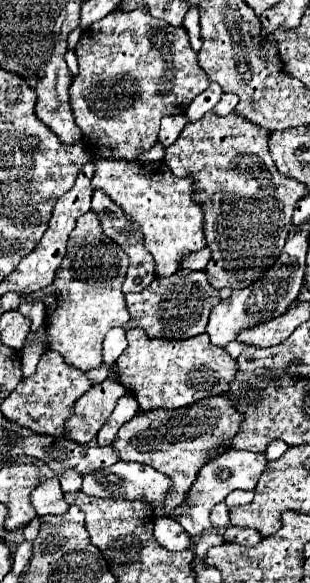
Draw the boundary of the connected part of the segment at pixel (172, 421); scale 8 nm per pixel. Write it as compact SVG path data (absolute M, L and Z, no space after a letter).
M209 397L193 403L191 407L181 407L173 411L141 411L119 429L111 447L117 451L121 461L137 461L143 465L151 465L153 469L169 475L173 481L175 495L167 499L167 507L173 509L175 505L183 503L183 497L195 481L199 469L231 447L233 437L241 431L243 419L245 417L235 409L233 401L227 397Z

